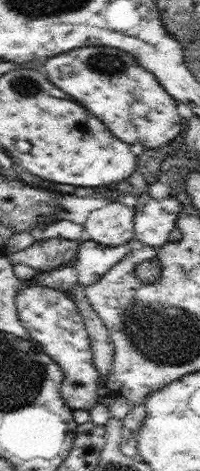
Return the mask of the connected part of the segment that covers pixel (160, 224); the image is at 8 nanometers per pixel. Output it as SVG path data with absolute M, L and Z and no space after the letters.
M143 194L133 210L134 240L154 247L169 240L170 232L178 225L179 215L184 212L177 197L170 195L164 201L157 201L150 194Z

